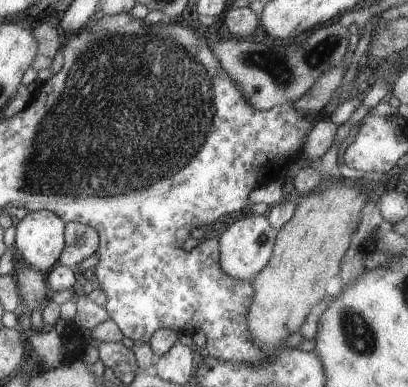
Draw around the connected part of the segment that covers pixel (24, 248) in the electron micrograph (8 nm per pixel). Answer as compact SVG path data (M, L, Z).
M32 211L16 225L18 260L33 269L48 272L64 253L65 222L50 211Z

